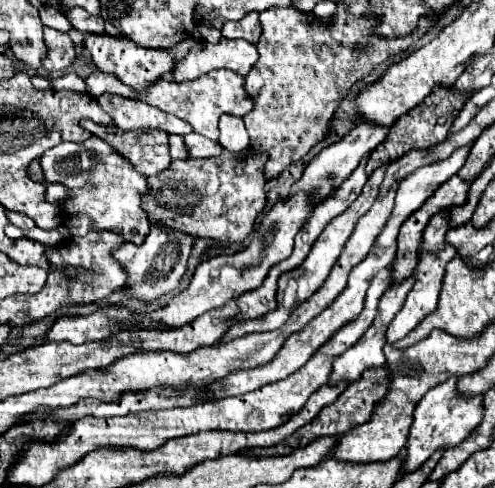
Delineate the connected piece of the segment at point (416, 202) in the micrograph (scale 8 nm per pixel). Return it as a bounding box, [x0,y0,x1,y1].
[373,144,471,248]

